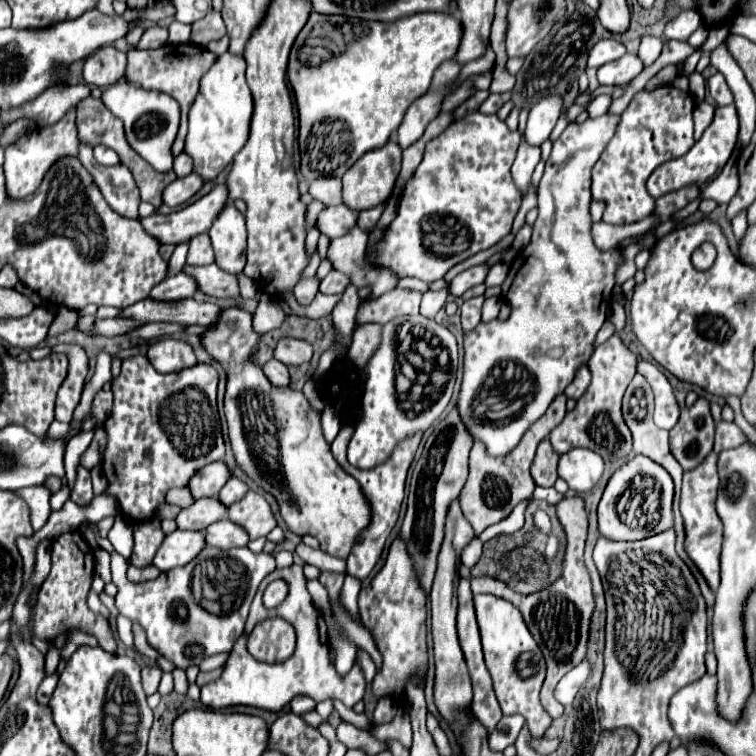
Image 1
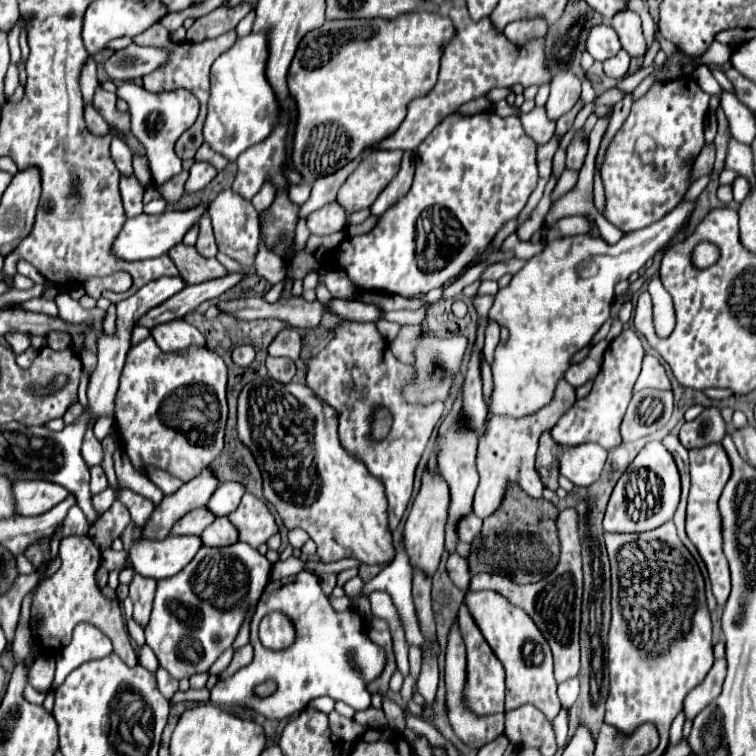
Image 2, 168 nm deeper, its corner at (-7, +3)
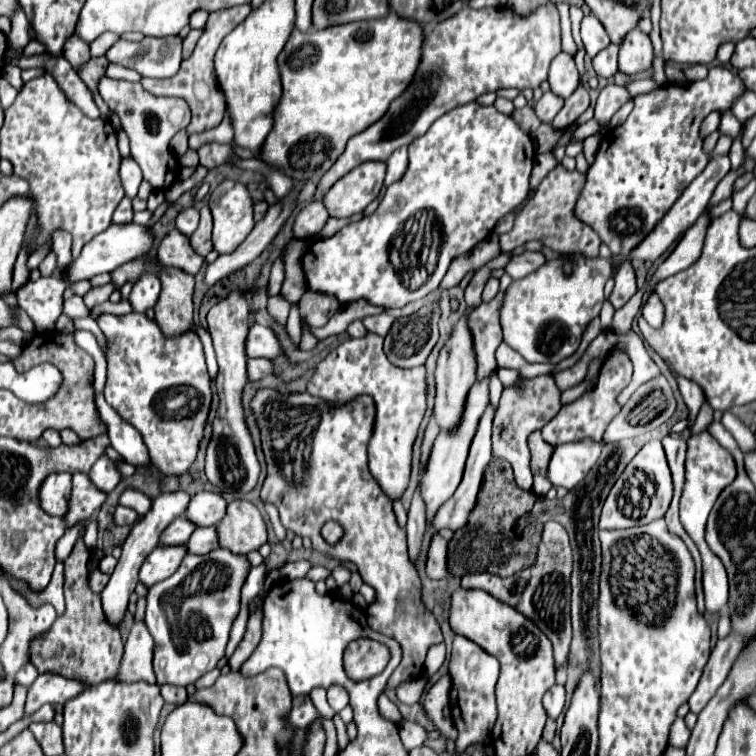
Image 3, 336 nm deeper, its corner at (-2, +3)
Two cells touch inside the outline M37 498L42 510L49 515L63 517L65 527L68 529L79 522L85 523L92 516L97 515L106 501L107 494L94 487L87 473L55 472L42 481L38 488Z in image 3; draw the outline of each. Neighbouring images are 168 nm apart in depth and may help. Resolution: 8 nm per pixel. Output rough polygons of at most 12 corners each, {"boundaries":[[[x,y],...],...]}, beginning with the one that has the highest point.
{"boundaries":[[[72,473],[66,529],[97,515],[107,494]],[[52,473],[37,498],[44,512],[65,516],[72,473]]]}

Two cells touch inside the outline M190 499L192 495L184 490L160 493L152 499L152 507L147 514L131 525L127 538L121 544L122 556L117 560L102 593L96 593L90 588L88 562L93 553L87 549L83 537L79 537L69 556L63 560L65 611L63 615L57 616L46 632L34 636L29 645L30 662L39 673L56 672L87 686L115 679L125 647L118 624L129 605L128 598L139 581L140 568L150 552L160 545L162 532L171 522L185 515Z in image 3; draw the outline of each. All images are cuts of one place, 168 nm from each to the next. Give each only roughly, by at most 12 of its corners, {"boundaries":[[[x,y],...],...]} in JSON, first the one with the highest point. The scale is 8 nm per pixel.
{"boundaries":[[[160,493],[121,544],[103,612],[120,623],[144,560],[192,495]],[[79,537],[63,560],[65,611],[29,645],[39,673],[115,679],[125,647],[90,588]]]}

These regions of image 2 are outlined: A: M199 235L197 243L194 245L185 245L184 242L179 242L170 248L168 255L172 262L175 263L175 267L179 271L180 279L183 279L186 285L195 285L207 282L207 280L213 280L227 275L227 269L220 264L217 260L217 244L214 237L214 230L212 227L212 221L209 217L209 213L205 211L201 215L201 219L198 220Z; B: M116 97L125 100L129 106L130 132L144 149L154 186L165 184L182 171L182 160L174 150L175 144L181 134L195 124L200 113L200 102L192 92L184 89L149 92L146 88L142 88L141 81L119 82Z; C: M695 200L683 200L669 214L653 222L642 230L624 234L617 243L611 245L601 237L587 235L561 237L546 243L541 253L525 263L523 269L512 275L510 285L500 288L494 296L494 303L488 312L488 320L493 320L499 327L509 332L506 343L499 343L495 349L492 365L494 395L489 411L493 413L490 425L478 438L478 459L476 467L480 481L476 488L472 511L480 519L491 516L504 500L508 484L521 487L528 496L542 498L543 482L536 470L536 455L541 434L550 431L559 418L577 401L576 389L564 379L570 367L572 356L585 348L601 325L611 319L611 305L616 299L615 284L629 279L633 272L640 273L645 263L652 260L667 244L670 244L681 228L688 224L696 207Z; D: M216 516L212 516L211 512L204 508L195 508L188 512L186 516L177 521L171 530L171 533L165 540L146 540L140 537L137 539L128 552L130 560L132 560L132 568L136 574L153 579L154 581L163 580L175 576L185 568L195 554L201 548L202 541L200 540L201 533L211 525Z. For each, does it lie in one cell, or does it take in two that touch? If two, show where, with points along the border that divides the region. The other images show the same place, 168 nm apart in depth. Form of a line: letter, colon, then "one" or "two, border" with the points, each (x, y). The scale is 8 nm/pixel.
A: two, border (194, 245), (204, 257), (215, 257)
B: one
C: two, border (563, 379), (556, 383), (551, 399), (530, 414), (519, 417), (508, 414), (493, 415)
D: two, border (170, 533), (176, 535), (197, 535), (199, 537)

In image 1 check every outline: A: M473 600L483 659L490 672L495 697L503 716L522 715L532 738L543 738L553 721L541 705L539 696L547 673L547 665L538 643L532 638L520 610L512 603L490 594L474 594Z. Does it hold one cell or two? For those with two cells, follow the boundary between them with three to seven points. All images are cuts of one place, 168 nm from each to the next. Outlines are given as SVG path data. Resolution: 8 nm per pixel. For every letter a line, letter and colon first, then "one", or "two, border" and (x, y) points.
A: one

